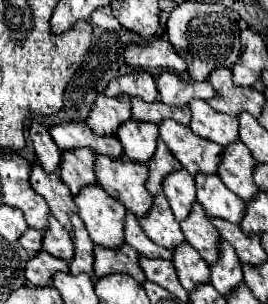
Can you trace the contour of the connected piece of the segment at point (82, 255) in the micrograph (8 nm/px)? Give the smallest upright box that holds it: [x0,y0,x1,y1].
[70,215,94,277]

